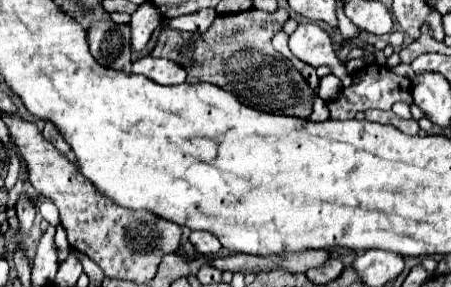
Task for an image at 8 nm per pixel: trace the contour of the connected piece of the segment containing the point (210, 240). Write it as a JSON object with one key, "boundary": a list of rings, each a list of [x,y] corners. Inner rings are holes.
{"boundary":[[[192,231],[190,233],[190,243],[194,245],[196,253],[188,255],[188,259],[200,257],[200,255],[216,255],[222,249],[220,241],[212,233],[206,233],[206,231]]]}

